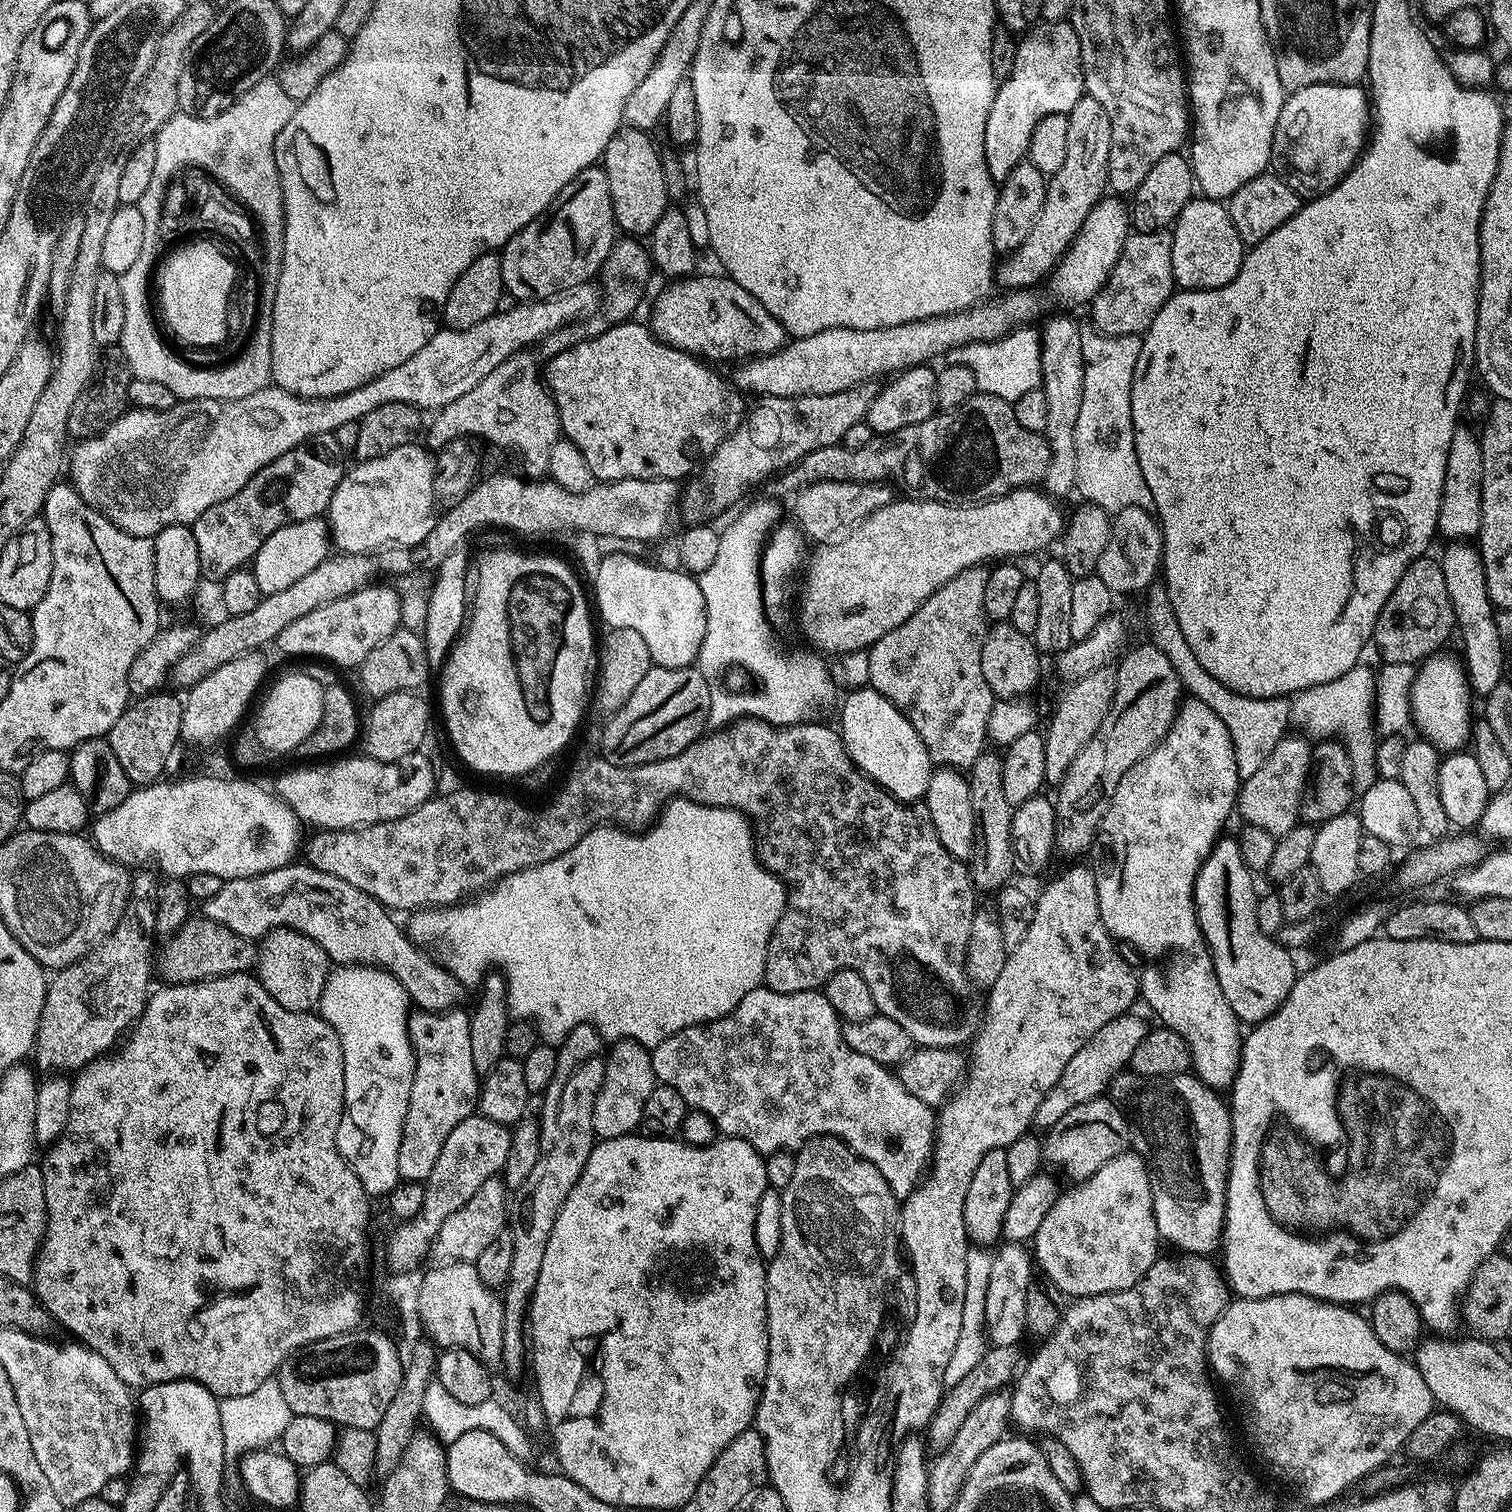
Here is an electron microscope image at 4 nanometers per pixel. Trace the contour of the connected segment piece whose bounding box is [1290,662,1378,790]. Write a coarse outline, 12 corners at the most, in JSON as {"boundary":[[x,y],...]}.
{"boundary":[[1355,664],[1305,688],[1291,719],[1308,738],[1339,738],[1354,785],[1378,779],[1377,669]]}

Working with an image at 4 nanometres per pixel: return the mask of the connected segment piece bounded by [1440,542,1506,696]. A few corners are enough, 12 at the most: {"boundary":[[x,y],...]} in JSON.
{"boundary":[[1468,542],[1440,556],[1473,691],[1503,680],[1504,646],[1484,561]]}

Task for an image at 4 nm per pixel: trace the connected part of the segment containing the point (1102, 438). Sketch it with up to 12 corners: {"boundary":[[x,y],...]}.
{"boundary":[[1085,331],[1078,492],[1156,507],[1136,453],[1139,335]]}

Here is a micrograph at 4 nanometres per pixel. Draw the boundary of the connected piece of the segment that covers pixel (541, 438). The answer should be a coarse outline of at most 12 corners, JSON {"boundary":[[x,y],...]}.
{"boundary":[[528,354],[435,413],[427,447],[481,436],[548,472],[560,414]]}

